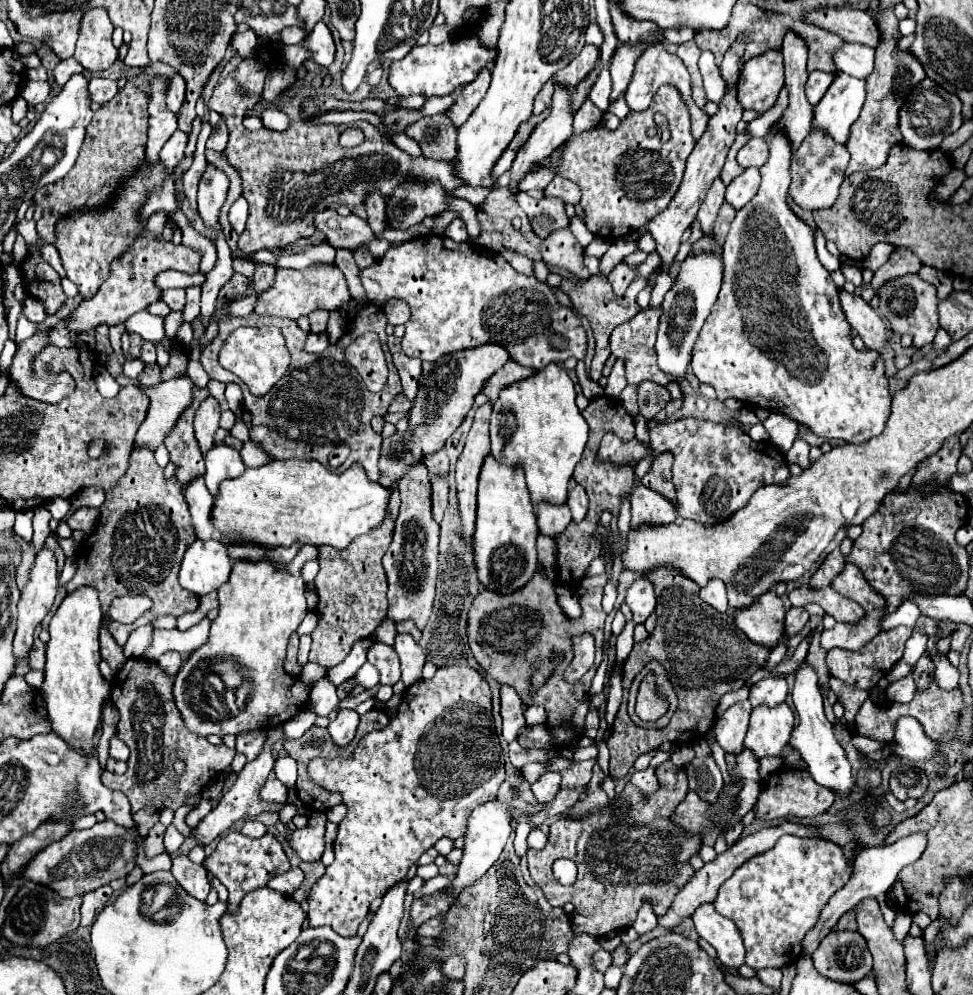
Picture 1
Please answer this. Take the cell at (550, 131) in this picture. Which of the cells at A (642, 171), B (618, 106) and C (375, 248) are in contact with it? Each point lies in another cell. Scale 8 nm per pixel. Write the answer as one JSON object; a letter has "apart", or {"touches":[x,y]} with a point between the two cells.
{"A":{"touches":[565,141]},"B":"apart","C":"apart"}

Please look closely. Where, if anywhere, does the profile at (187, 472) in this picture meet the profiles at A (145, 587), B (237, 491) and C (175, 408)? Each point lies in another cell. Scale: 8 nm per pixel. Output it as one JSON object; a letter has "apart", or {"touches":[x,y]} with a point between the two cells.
{"A":{"touches":[178,481]},"B":"apart","C":{"touches":[179,414]}}

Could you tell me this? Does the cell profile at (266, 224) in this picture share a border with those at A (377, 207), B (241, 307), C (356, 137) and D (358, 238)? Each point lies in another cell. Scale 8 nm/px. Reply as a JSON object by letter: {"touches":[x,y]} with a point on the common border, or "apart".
{"A":{"touches":[371,192]},"B":"apart","C":{"touches":[351,146]},"D":{"touches":[316,213]}}

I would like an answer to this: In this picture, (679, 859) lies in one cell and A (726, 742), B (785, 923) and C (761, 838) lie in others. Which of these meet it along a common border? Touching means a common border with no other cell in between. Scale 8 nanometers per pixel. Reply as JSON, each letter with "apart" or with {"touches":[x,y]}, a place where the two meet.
{"A":"apart","B":"apart","C":{"touches":[676,894]}}

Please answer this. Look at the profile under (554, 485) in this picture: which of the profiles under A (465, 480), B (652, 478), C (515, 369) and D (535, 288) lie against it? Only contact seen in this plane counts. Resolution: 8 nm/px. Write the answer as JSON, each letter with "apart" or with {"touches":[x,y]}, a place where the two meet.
{"A":{"touches":[489,427]},"B":"apart","C":{"touches":[512,385]},"D":{"touches":[548,365]}}

